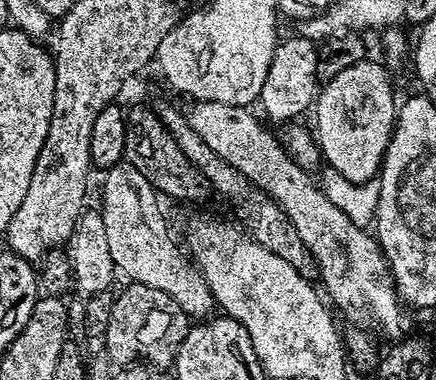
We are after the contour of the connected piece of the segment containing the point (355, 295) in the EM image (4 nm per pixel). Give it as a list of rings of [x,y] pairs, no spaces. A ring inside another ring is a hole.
[[[207,99],[195,102],[194,108],[188,111],[188,118],[192,129],[208,141],[209,147],[228,165],[240,169],[244,177],[248,177],[259,192],[265,193],[277,206],[282,208],[284,214],[290,218],[298,230],[298,235],[308,250],[314,255],[318,263],[318,272],[320,274],[320,283],[324,288],[325,294],[334,298],[333,306],[346,311],[347,315],[356,319],[371,319],[378,323],[378,327],[386,335],[398,337],[403,334],[402,326],[406,319],[402,316],[404,310],[400,302],[400,292],[396,286],[393,274],[390,270],[387,252],[382,250],[378,244],[377,238],[367,228],[356,225],[350,220],[340,208],[332,203],[321,191],[315,176],[309,175],[307,168],[287,148],[283,140],[278,139],[250,112],[251,108],[246,105],[236,103],[225,103],[224,101],[208,101]]]

